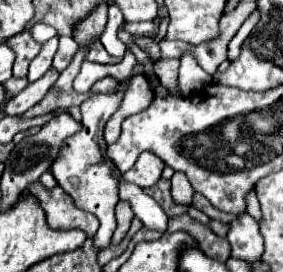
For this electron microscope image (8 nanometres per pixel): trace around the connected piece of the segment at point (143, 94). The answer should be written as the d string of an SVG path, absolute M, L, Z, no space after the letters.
M144 74L140 76L132 76L126 84L124 84L124 98L122 104L118 106L118 110L112 114L112 118L106 122L106 142L112 144L120 138L120 126L122 122L132 116L138 114L140 110L146 110L152 104L154 98L154 90L148 82L148 78Z

